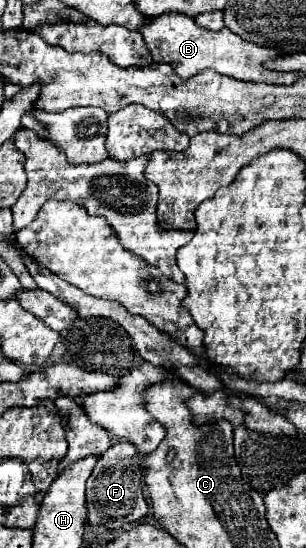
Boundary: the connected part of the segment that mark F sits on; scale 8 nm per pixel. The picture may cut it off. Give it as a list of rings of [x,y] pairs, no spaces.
[[[117,442],[97,460],[93,474],[87,480],[87,522],[91,526],[105,526],[107,530],[121,530],[127,524],[139,522],[147,516],[147,502],[143,498],[143,464],[129,442]]]

